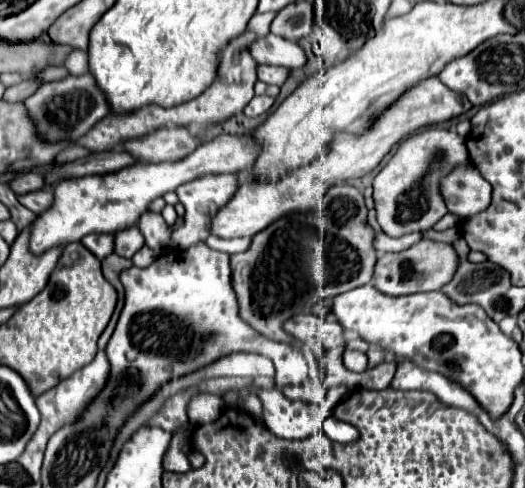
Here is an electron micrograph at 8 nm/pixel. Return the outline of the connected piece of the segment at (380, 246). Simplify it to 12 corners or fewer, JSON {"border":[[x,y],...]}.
{"border":[[375,233],[373,247],[378,254],[409,249],[421,239],[411,233],[399,239]]}

